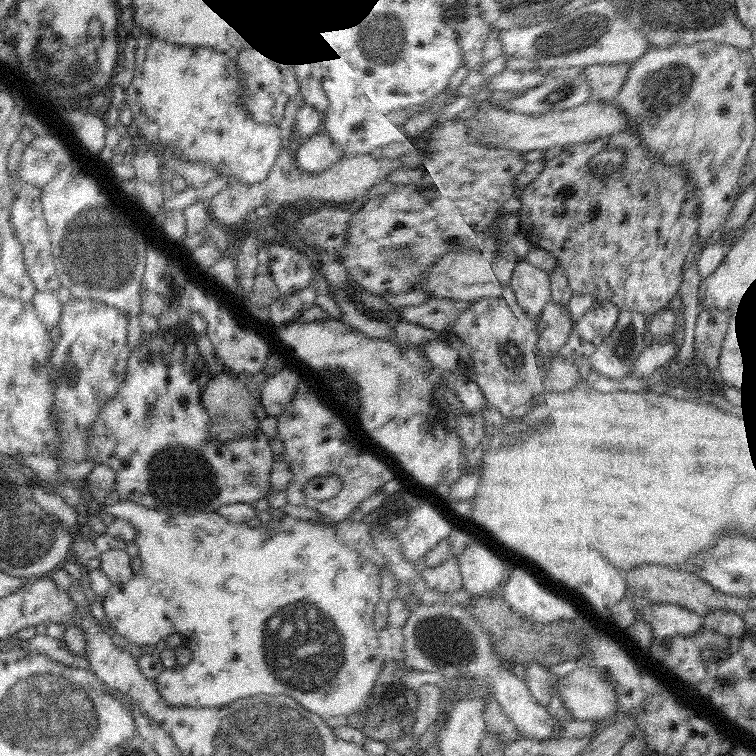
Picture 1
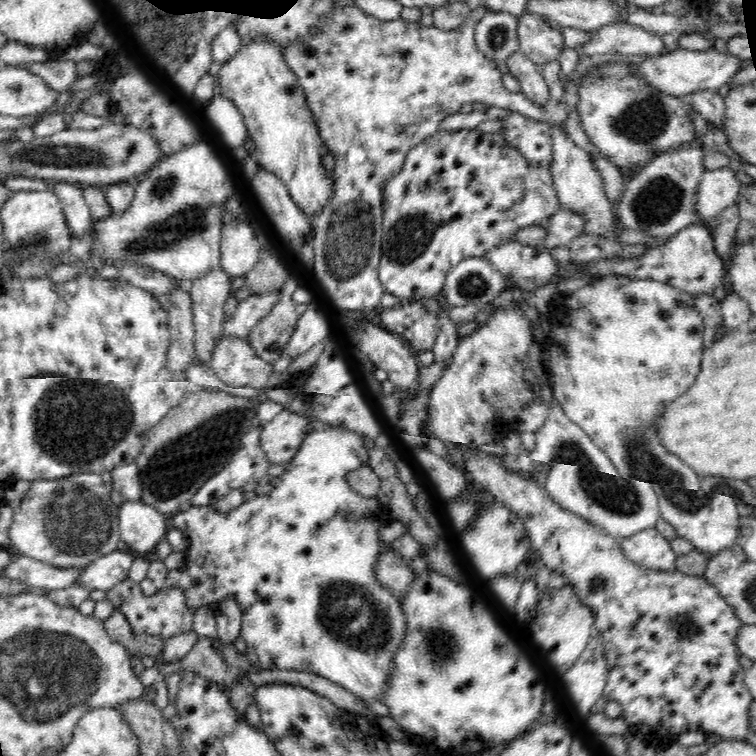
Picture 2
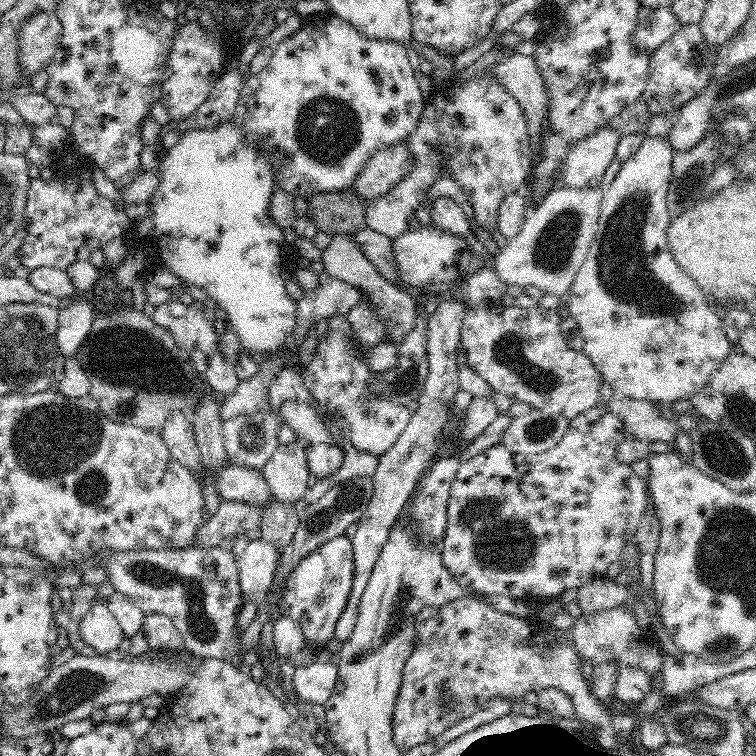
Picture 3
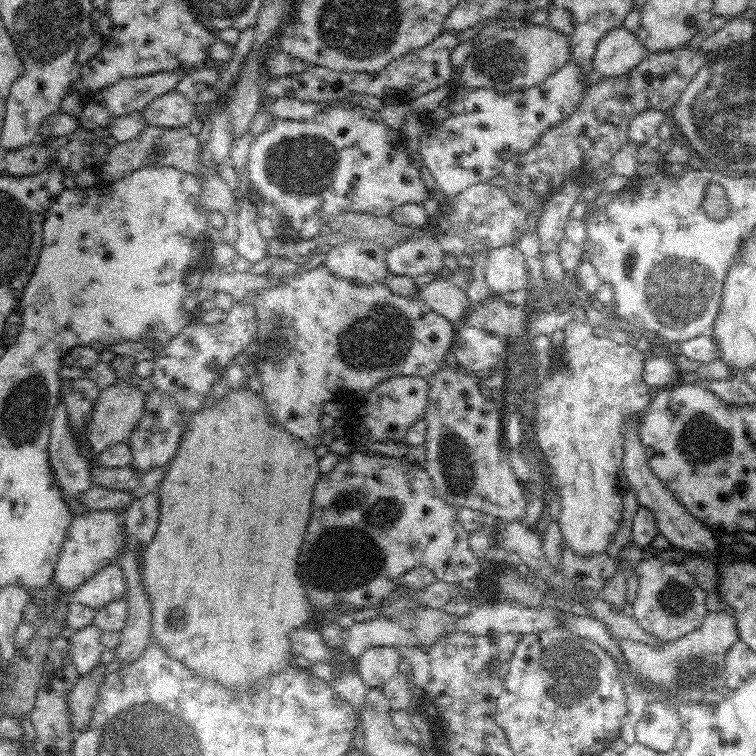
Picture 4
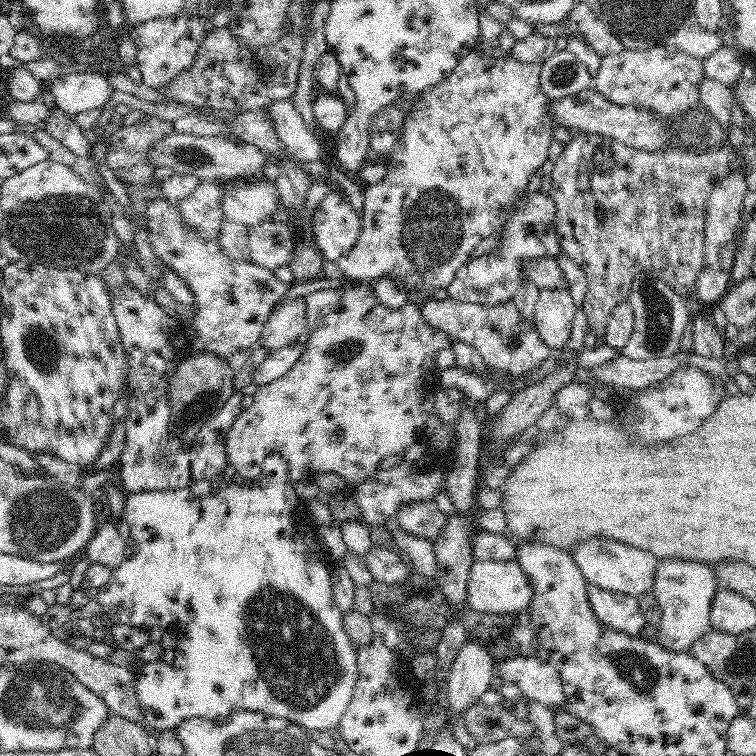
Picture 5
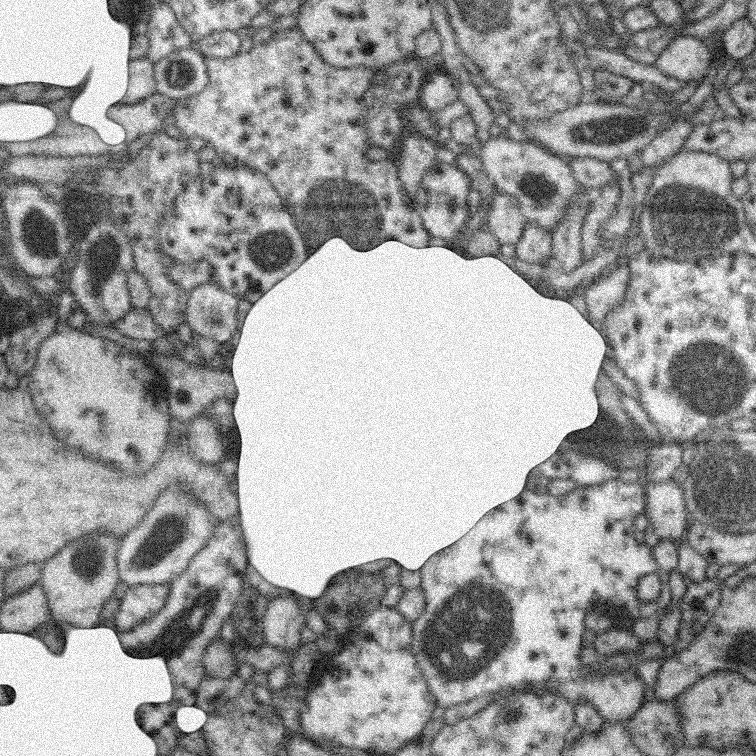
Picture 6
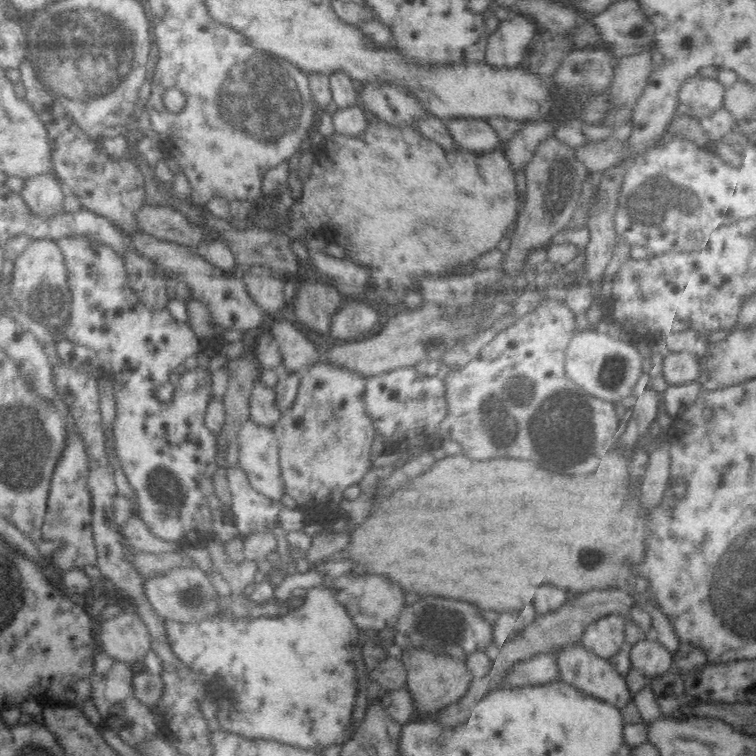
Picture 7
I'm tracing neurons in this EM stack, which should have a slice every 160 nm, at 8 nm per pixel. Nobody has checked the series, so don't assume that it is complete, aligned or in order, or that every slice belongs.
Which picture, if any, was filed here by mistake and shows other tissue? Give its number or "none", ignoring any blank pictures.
none

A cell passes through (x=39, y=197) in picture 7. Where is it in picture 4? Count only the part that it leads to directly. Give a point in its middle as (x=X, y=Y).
(x=620, y=50)

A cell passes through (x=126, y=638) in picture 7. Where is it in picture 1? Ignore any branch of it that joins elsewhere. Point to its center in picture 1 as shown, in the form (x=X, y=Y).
(x=115, y=563)

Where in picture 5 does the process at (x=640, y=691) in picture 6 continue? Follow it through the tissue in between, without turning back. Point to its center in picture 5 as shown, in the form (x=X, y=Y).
(x=244, y=587)

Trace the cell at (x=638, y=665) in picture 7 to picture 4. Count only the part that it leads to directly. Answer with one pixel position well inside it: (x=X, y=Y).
(x=85, y=649)

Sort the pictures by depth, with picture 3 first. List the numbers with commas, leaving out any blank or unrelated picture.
3, 2, 6, 5, 1, 4, 7

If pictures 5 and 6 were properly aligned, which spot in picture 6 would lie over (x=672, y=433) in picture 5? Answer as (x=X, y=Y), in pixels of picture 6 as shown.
(x=91, y=432)

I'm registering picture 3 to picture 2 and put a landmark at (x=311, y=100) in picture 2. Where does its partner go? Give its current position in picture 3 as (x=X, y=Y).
(x=404, y=655)

